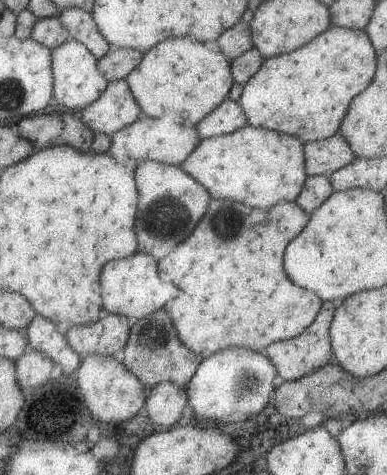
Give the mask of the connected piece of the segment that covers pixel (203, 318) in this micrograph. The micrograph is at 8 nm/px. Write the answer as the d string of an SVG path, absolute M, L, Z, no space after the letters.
M211 199L208 208L206 208L206 213L202 216L202 220L196 224L196 228L194 228L194 232L192 232L194 236L188 236L186 242L176 244L176 248L172 248L172 252L168 252L168 254L166 254L162 260L158 260L157 263L160 280L174 284L181 293L179 298L174 299L172 302L167 302L163 306L164 312L166 312L168 317L172 320L172 325L174 326L178 340L180 340L188 350L192 349L193 352L204 356L230 347L248 348L259 354L264 354L265 349L271 343L295 338L302 330L306 330L318 315L319 309L321 308L321 301L314 292L302 290L300 286L296 286L294 282L288 280L288 276L284 273L283 268L283 253L286 249L286 244L289 244L290 240L295 238L302 231L302 228L306 226L308 220L309 216L306 215L306 212L304 212L302 208L299 208L298 204L295 204L294 201L278 202L268 209L258 209L250 208L250 206L245 206L238 202L230 202L230 200Z

